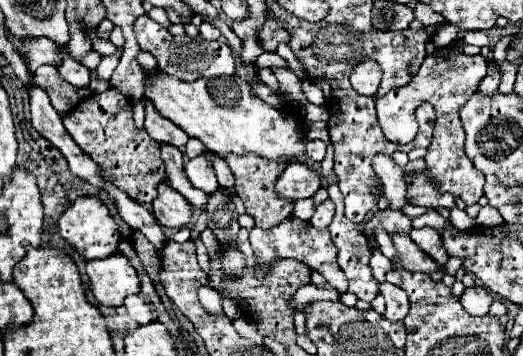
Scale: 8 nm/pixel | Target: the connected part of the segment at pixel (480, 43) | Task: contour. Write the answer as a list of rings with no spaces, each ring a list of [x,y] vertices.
[[[467,31],[467,33],[463,33],[463,41],[469,43],[469,45],[477,45],[477,47],[487,47],[489,45],[489,39],[487,39],[485,31]]]

